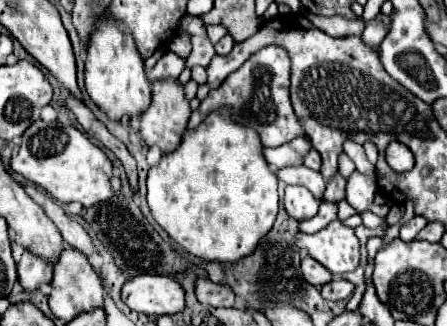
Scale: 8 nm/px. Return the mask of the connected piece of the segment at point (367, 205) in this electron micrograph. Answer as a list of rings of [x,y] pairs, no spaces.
[[[352,173],[348,183],[346,183],[346,201],[358,209],[358,213],[372,211],[381,218],[386,218],[390,207],[387,204],[377,205],[374,203],[374,187],[376,187],[376,177]]]

